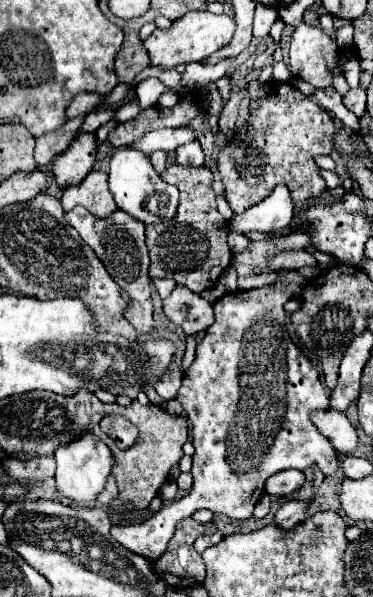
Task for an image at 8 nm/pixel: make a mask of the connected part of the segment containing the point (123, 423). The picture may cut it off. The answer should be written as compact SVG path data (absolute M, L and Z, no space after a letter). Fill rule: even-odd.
M105 417L101 421L101 429L119 445L119 449L131 447L133 441L137 441L139 437L139 429L125 417Z

